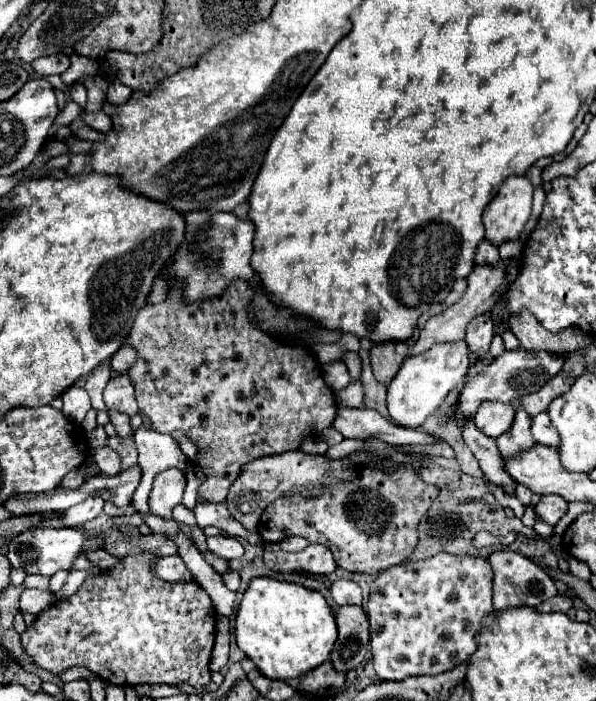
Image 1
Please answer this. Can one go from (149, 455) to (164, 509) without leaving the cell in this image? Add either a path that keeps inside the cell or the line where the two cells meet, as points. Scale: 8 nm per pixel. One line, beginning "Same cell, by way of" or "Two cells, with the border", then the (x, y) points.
Two cells, with the border (150, 514), (148, 500), (153, 488), (155, 477), (159, 473), (161, 473), (161, 471), (166, 471), (167, 469), (177, 468), (185, 471)

